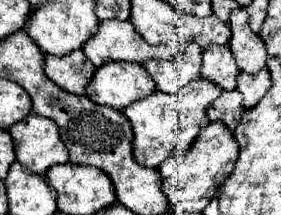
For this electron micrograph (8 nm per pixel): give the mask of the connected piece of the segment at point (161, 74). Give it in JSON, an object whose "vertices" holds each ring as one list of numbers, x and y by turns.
{"vertices":[[202,49,180,53,168,61,150,59,144,63,144,69,154,79,158,91,176,93,186,83,200,77,200,61,202,61]]}

